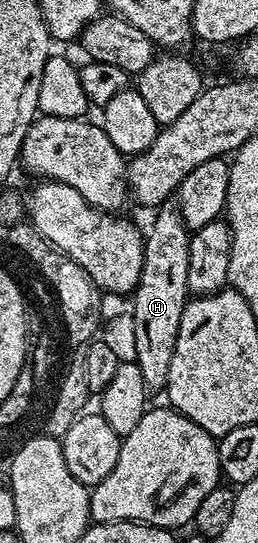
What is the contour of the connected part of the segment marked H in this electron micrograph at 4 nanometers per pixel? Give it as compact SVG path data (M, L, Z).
M161 206L155 215L152 228L146 231L144 264L136 290L130 295L130 312L134 319L134 340L137 346L135 362L138 369L142 369L142 377L149 389L164 389L168 385L170 357L174 357L178 325L182 321L184 306L190 298L190 231L184 225L184 216L175 206Z

